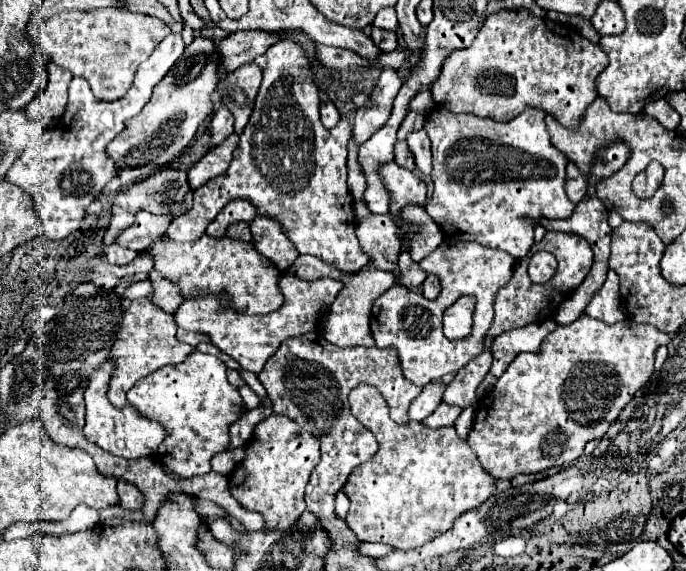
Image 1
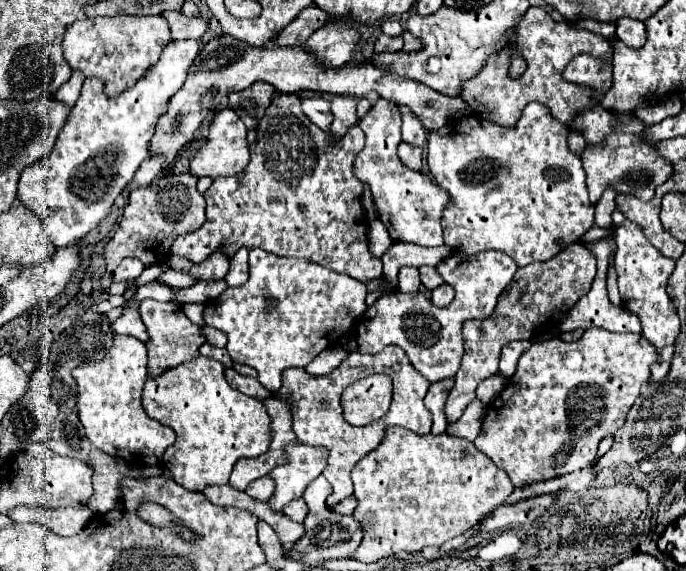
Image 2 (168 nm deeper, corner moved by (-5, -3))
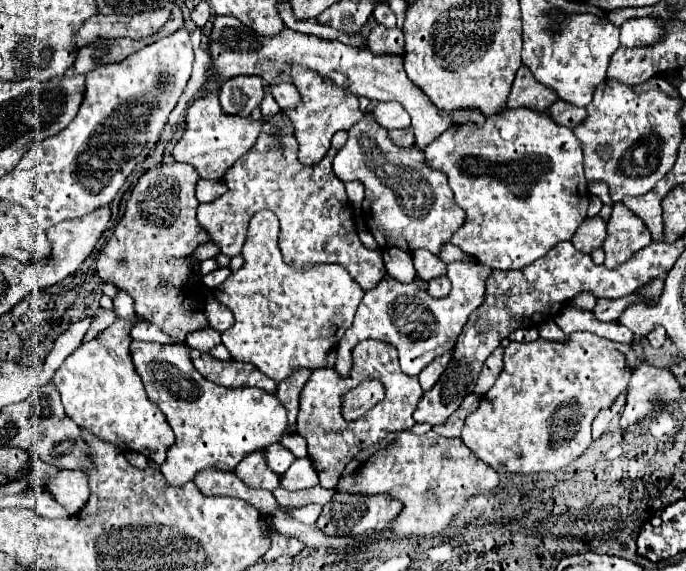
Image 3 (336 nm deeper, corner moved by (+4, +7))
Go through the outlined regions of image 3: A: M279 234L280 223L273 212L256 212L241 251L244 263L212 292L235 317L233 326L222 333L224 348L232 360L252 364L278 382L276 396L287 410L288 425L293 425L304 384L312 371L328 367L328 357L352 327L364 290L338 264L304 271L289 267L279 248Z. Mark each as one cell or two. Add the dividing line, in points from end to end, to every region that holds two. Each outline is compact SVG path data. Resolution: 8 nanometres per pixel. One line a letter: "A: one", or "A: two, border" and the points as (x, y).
A: two, border (311, 371), (305, 369), (295, 370), (278, 383)

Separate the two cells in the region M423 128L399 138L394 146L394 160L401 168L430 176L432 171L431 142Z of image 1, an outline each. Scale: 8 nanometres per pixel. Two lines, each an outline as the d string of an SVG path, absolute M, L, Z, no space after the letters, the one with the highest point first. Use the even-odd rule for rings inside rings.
M421 128L405 136L409 150L414 156L416 172L423 177L430 176L432 171L431 142L427 135L427 131Z
M399 138L394 146L394 160L401 168L409 169L416 172L416 165L413 153L409 150L409 146L405 138Z

